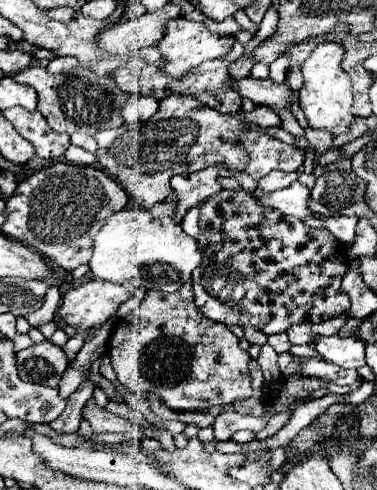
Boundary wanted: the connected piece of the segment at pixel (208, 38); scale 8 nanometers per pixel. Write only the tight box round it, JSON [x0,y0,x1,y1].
[156,17,234,79]

